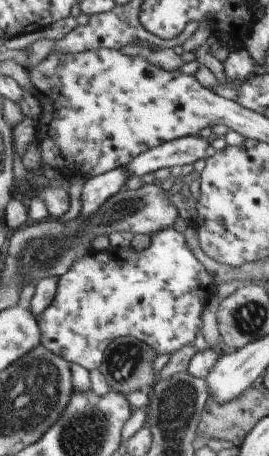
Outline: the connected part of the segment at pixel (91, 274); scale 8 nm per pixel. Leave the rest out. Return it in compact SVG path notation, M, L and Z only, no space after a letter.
M167 227L152 236L151 247L145 251L132 247L109 248L105 252L93 251L79 257L75 265L58 278L55 299L38 321L41 341L55 355L67 359L69 363L77 363L89 372L103 364L109 345L123 336L135 337L151 345L158 355L169 355L195 341L203 325L203 311L215 291L218 287L213 283L213 275L195 257L183 232Z

